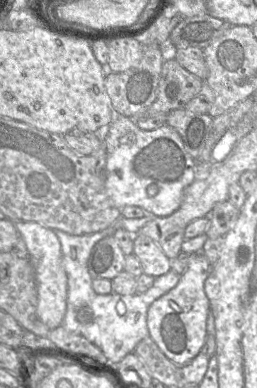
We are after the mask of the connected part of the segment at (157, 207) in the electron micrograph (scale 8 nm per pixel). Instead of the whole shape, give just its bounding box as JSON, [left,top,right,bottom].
[102,116,197,217]

